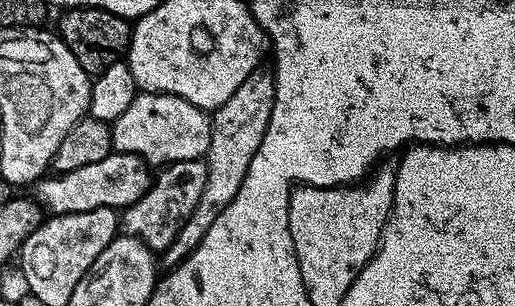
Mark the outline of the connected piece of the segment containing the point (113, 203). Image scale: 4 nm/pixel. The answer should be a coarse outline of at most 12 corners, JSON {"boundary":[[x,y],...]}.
{"boundary":[[137,155],[34,184],[51,215],[131,207],[153,175]]}

